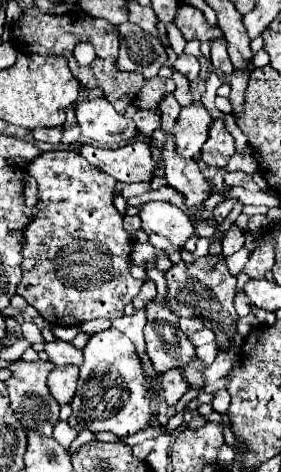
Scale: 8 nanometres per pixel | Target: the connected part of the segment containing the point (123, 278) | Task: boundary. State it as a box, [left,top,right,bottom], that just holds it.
[17,151,143,327]

